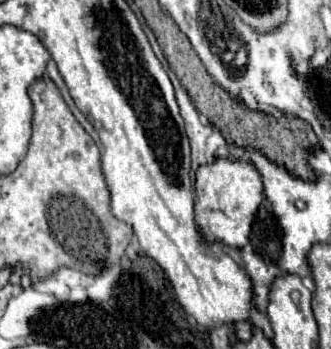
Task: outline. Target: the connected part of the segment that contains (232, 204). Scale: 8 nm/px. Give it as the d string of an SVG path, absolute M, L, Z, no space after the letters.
M215 159L213 163L203 163L197 169L195 193L195 219L207 241L219 241L227 247L245 247L251 233L253 217L265 197L261 173L253 165L253 161Z

